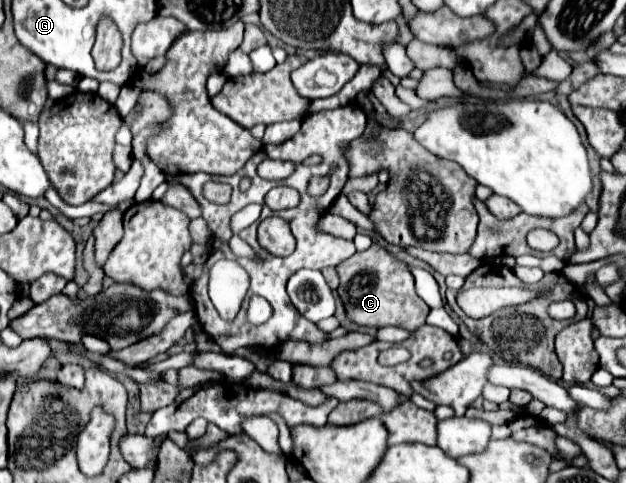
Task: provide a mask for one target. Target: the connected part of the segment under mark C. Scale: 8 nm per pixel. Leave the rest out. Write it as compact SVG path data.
M372 245L370 249L352 255L336 267L340 275L338 293L346 305L348 317L358 325L374 325L386 327L396 325L408 331L416 331L424 325L428 315L428 305L416 295L414 279L406 267L406 263L398 261L384 247Z

